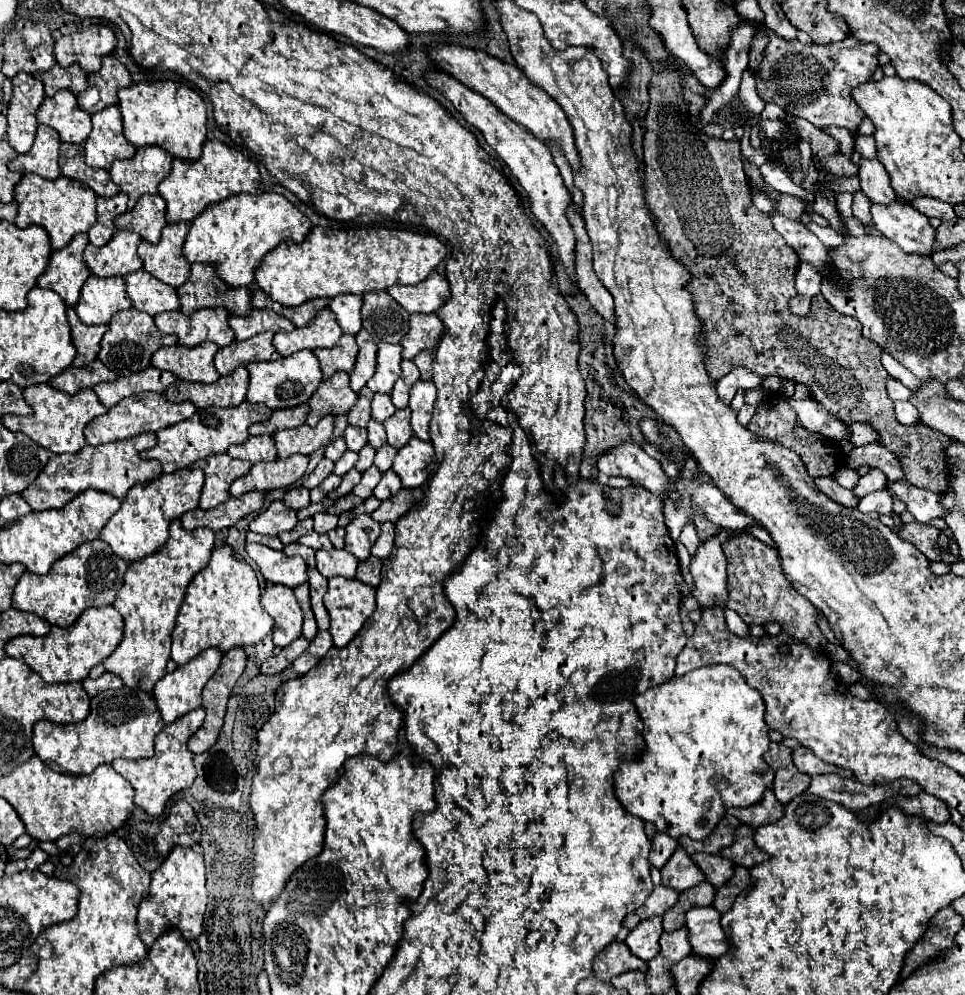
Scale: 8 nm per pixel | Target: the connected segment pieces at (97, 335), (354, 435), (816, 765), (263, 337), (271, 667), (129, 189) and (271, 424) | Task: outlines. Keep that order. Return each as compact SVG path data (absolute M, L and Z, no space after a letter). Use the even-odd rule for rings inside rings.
M67 309L67 319L71 325L71 339L77 347L77 357L73 361L75 367L85 367L97 359L101 337L107 331L107 325L85 325L77 317L75 309Z
M347 427L345 429L345 441L347 441L347 447L353 449L355 453L361 451L365 445L367 445L367 429L365 427Z
M799 747L793 751L793 761L797 765L797 769L801 773L807 773L807 775L825 775L825 773L837 773L845 779L845 769L839 769L839 767L833 767L821 759L817 759L817 755L813 755L813 751L809 751L807 747Z
M273 331L259 333L247 341L233 341L225 347L221 347L215 355L215 367L221 375L233 373L239 365L249 365L253 361L271 361L281 359L277 349L273 347Z
M297 637L291 645L283 647L283 649L277 649L263 665L261 665L261 673L265 675L275 675L275 673L281 673L285 671L287 667L291 667L291 663L307 649L309 641L305 637Z
M139 149L133 159L117 159L109 169L111 179L121 187L123 193L129 195L129 207L127 209L133 209L141 195L157 193L157 187L165 177L165 175L145 173L141 163L143 163L143 149Z
M303 403L301 407L289 407L289 409L277 409L273 411L273 415L267 421L255 423L253 427L249 427L251 435L263 435L263 433L277 433L281 429L293 429L293 427L301 427L305 423L309 415L309 405Z

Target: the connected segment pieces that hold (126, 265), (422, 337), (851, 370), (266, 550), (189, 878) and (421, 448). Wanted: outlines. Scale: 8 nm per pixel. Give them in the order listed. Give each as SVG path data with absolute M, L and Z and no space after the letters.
M115 231L113 239L103 245L87 245L85 249L85 263L97 277L125 277L133 271L139 271L143 267L141 257L137 255L137 245L141 237L135 231Z
M413 313L409 319L409 333L401 341L403 359L413 359L417 353L425 349L435 349L443 335L445 335L445 325L435 313L433 315Z
M659 71L651 77L651 83L649 83L649 109L647 109L647 115L645 115L645 137L643 137L643 149L645 149L645 201L647 201L647 207L653 215L653 225L659 233L659 237L663 239L665 245L669 245L669 253L673 259L677 259L679 263L685 265L685 269L689 271L691 279L689 283L685 285L685 289L693 295L693 305L695 305L695 313L697 313L697 319L701 321L701 343L705 345L705 367L707 367L707 373L711 375L713 381L719 381L721 377L725 377L727 373L731 373L735 367L747 367L749 371L753 371L755 375L759 375L761 379L765 377L781 377L781 379L787 379L787 381L795 381L795 383L803 383L809 391L811 391L811 397L823 405L823 409L837 417L841 423L849 425L849 423L867 423L869 427L873 427L873 431L879 435L879 443L883 443L891 453L895 453L901 461L901 467L903 467L903 473L905 473L905 479L911 481L913 485L917 487L923 487L927 491L933 491L933 493L945 493L947 491L947 475L945 475L945 453L943 449L947 447L947 435L941 435L939 431L933 431L929 427L923 427L923 425L913 425L913 427L901 427L895 419L895 411L893 411L893 401L887 397L887 389L885 389L885 383L887 383L887 371L883 369L881 365L881 347L877 347L877 343L869 343L869 339L863 337L861 333L861 323L857 323L857 319L853 317L847 317L847 315L841 315L837 311L833 311L833 307L829 307L829 301L823 297L823 295L817 295L813 297L811 301L811 315L809 317L795 317L789 313L789 299L795 297L795 273L797 273L797 265L799 265L799 259L797 259L797 253L793 251L793 247L789 247L785 243L785 239L781 239L781 235L773 229L773 223L769 219L767 213L759 211L753 201L751 201L751 195L749 195L749 181L745 179L745 173L743 173L743 163L741 163L741 151L739 151L739 141L737 139L731 139L731 141L723 141L723 139L713 139L713 137L707 137L699 127L691 125L689 119L687 119L687 105L683 103L681 99L681 93L683 93L683 87L677 79L677 73L673 71Z
M247 543L245 551L259 565L261 575L271 583L297 587L307 581L307 565L301 557L287 557L283 551L259 543Z
M177 845L169 859L157 867L151 875L151 887L149 895L139 905L137 915L137 927L141 939L151 947L159 935L163 935L167 929L177 927L187 941L197 939L203 931L203 915L207 911L207 887L205 887L205 863L203 855L197 847L181 847Z
M417 437L409 439L409 443L399 449L393 471L401 477L405 489L421 487L435 471L435 451L429 441L421 441Z

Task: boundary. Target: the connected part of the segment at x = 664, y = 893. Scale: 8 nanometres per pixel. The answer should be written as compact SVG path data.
M657 885L657 887L653 889L653 893L649 895L649 899L645 901L645 905L643 905L639 911L635 911L635 913L631 913L631 915L625 917L623 927L633 929L639 921L643 921L643 919L647 919L647 917L663 915L667 909L671 909L671 907L675 905L677 897L679 897L679 891L673 891L673 889L669 889L669 887Z

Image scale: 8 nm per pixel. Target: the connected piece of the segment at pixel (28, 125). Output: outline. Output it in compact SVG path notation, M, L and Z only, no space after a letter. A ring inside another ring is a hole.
M19 71L11 81L13 97L7 111L7 141L15 151L25 153L33 145L37 131L35 111L45 99L45 93L41 79L31 73Z

